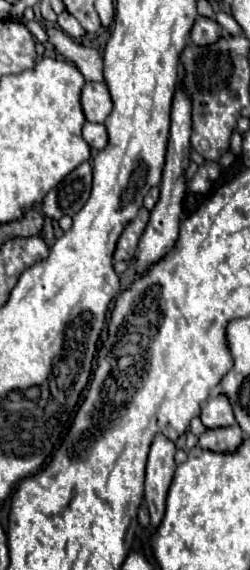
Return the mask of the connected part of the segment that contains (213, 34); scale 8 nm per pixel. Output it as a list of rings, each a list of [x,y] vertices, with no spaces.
[[[198,16],[194,26],[192,26],[192,42],[198,44],[198,46],[206,46],[206,44],[212,44],[216,42],[220,36],[222,36],[222,26],[212,20],[212,18],[206,18],[206,16]]]

